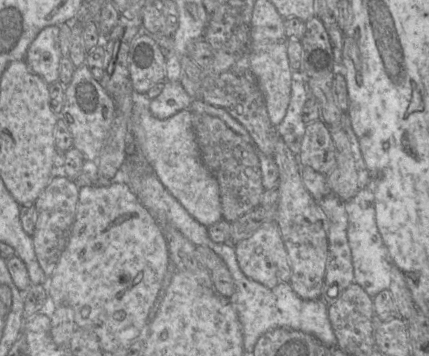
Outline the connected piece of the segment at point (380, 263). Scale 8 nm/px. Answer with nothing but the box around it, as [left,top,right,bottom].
[342,112,393,298]

